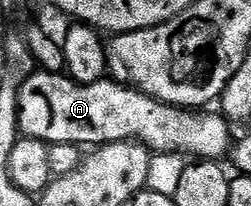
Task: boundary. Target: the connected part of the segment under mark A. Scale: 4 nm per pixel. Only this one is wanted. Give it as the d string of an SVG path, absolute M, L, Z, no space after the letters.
M36 70L30 77L27 78L27 80L24 82L24 86L20 90L20 114L18 115L18 126L21 132L22 136L30 136L34 140L42 140L45 144L51 145L51 144L76 144L79 146L85 146L85 144L90 144L89 146L101 146L103 144L115 144L116 142L120 140L137 140L139 144L143 144L145 148L150 149L151 153L157 154L160 152L176 152L179 153L187 158L197 158L200 160L217 160L221 161L223 159L222 156L229 157L232 152L232 139L230 140L230 128L231 125L228 123L225 116L221 114L215 114L215 116L202 116L206 114L199 114L197 111L194 110L187 110L184 108L175 108L173 104L161 104L159 100L153 100L151 96L146 96L142 92L138 91L137 88L129 87L125 84L118 83L117 80L113 78L107 78L104 80L101 80L100 82L92 82L91 84L75 84L73 80L70 79L69 76L63 74L62 72L44 72L41 70Z

